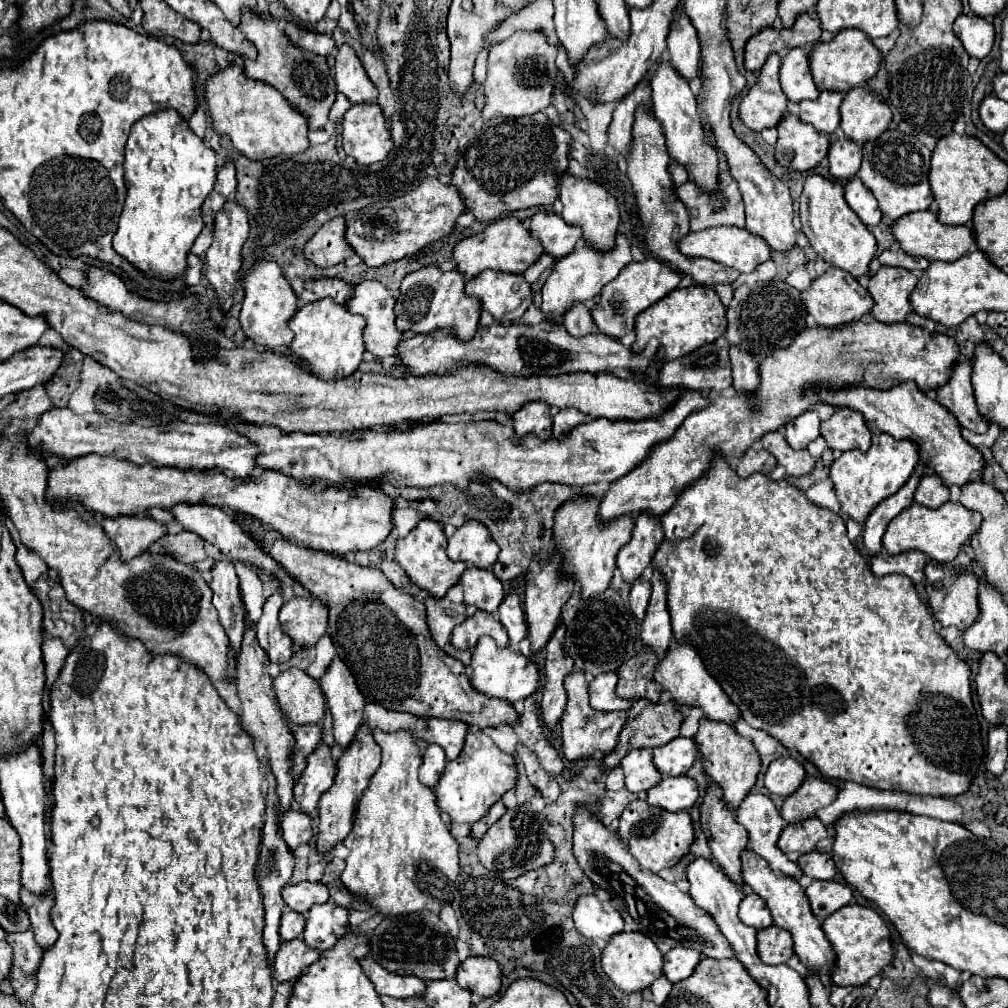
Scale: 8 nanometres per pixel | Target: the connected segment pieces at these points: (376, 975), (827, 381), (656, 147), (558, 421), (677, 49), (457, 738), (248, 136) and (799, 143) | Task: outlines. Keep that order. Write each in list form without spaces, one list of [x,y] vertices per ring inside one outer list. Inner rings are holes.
[[[370,956],[362,958],[358,964],[362,966],[362,970],[372,980],[372,984],[376,986],[376,990],[380,994],[386,994],[392,998],[408,998],[408,996],[422,996],[422,992],[426,988],[424,980],[420,980],[416,976],[390,974],[380,964],[376,964]]]
[[[858,320],[852,324],[846,324],[844,328],[806,328],[802,330],[794,342],[790,344],[790,348],[786,350],[778,350],[772,356],[768,356],[762,364],[760,364],[760,384],[752,394],[746,392],[738,392],[734,398],[724,398],[718,396],[714,402],[710,402],[706,408],[692,412],[682,428],[678,428],[674,432],[674,436],[668,442],[656,444],[652,448],[652,452],[648,454],[648,460],[642,462],[638,468],[634,468],[634,472],[614,480],[608,488],[608,492],[604,494],[602,502],[600,502],[600,510],[598,516],[608,522],[614,518],[620,518],[624,514],[642,514],[648,512],[650,516],[660,516],[664,512],[668,512],[672,508],[672,504],[676,502],[678,494],[692,482],[696,482],[702,472],[708,468],[710,458],[714,454],[714,450],[720,450],[728,462],[732,462],[734,458],[740,458],[756,440],[760,440],[766,432],[778,430],[782,426],[786,426],[786,422],[794,420],[796,416],[800,416],[802,412],[810,410],[812,406],[820,404],[818,400],[818,388],[830,388],[830,392],[834,392],[834,388],[848,388],[848,386],[858,386],[858,388],[886,388],[886,386],[894,386],[906,380],[914,380],[918,384],[920,390],[938,390],[944,382],[950,380],[950,374],[954,370],[954,364],[958,360],[960,348],[956,344],[954,338],[946,336],[946,334],[936,334],[936,332],[928,332],[926,328],[918,328],[912,324],[882,324],[878,320],[868,322],[868,320]]]
[[[638,108],[632,136],[634,136],[634,142],[632,142],[630,154],[628,154],[628,178],[632,182],[632,190],[634,190],[642,226],[646,230],[646,234],[644,234],[646,248],[660,260],[678,268],[682,274],[692,276],[692,280],[698,284],[704,284],[704,286],[732,284],[740,276],[740,272],[736,272],[724,264],[712,262],[712,260],[688,258],[678,250],[678,242],[682,240],[682,236],[686,236],[690,232],[690,212],[674,192],[674,184],[672,184],[670,170],[668,170],[672,160],[666,152],[666,144],[664,144],[664,136],[662,136],[662,128],[660,128],[658,120],[654,120],[652,114],[646,114],[642,108]]]
[[[574,408],[558,410],[556,416],[554,416],[554,436],[556,436],[556,438],[568,436],[568,432],[570,432],[572,428],[576,428],[578,424],[582,424],[580,418],[586,418],[586,416],[582,416],[582,412],[576,412]]]
[[[682,10],[674,14],[674,24],[670,26],[670,36],[668,36],[668,52],[670,52],[672,68],[676,68],[676,72],[684,80],[690,82],[698,78],[698,70],[700,70],[698,34]]]
[[[418,718],[414,724],[414,736],[442,746],[446,752],[446,760],[454,760],[464,746],[468,726],[458,720],[442,720],[442,718]]]
[[[238,62],[214,72],[206,80],[204,100],[212,118],[212,130],[218,136],[228,136],[232,146],[246,158],[262,160],[266,156],[296,154],[308,148],[306,118],[296,112],[274,88],[246,78],[244,68]]]
[[[786,114],[778,124],[776,160],[788,170],[806,172],[816,168],[828,156],[828,148],[830,136],[802,124],[794,114]]]

